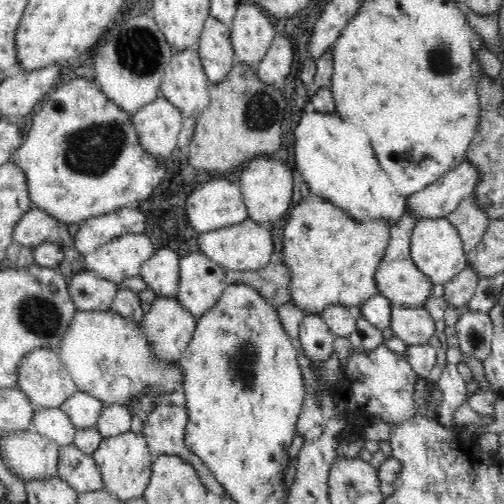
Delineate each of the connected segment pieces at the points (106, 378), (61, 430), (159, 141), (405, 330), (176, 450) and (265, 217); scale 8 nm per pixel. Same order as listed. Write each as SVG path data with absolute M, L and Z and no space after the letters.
M78 311L68 325L66 334L63 334L56 352L77 389L100 399L106 405L124 405L142 388L149 386L167 392L169 397L180 384L184 384L179 362L176 365L157 364L150 357L141 321L118 317L109 311Z
M35 407L31 422L38 434L57 443L60 447L73 444L75 426L60 408Z
M160 95L131 115L141 148L150 157L164 159L177 154L183 119L181 112Z
M392 306L390 328L394 337L406 345L428 344L435 335L435 321L422 307Z
M165 403L156 406L155 410L143 422L142 435L148 443L149 454L152 459L162 455L175 455L192 466L203 485L220 496L226 495L220 483L209 475L208 469L200 458L185 445L185 423L188 422L187 409L174 405L174 403Z
M258 160L249 161L248 166L240 174L239 187L244 199L249 219L255 221L258 226L269 229L273 222L280 220L292 202L292 172L286 164L278 160Z

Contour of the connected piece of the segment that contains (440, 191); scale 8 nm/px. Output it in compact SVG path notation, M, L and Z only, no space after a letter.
M466 159L436 182L405 197L405 210L418 221L444 218L465 198L474 196L478 181L477 168Z

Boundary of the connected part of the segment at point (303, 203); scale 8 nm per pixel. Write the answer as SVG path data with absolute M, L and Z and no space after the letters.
M310 193L292 208L292 213L288 216L286 226L283 231L283 254L282 262L288 266L291 272L290 296L292 302L306 312L306 315L319 316L326 309L333 305L344 306L346 308L361 307L366 299L376 295L377 286L375 272L377 263L380 262L381 255L384 254L385 246L388 244L389 228L388 224L375 224L367 221L361 224L354 221L342 209L330 205L328 201Z

